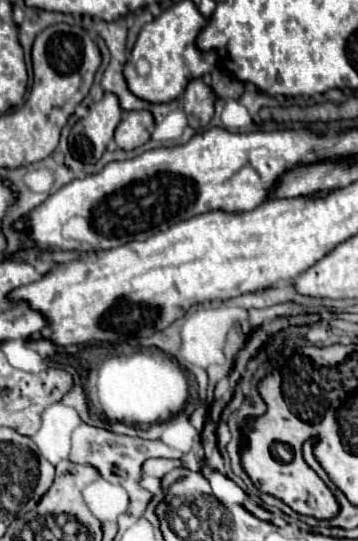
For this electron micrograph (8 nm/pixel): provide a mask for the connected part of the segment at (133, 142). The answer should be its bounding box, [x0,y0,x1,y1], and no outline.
[114,111,154,151]

